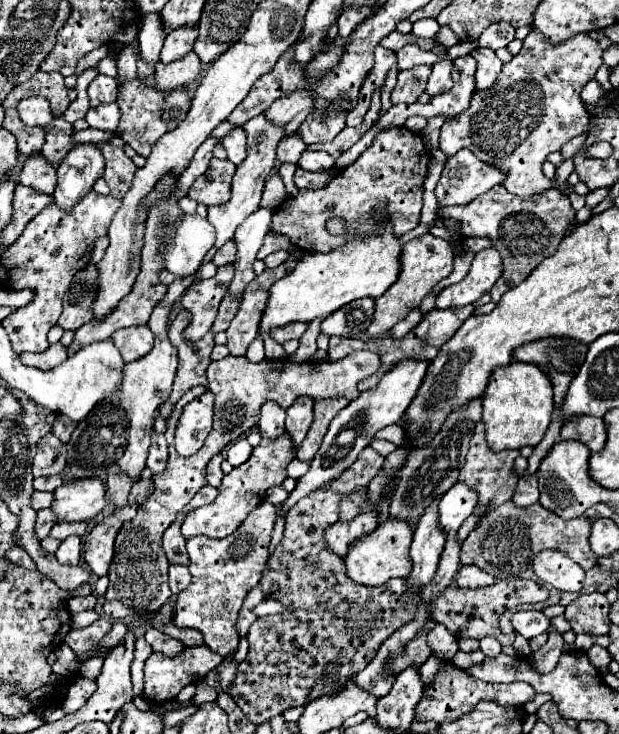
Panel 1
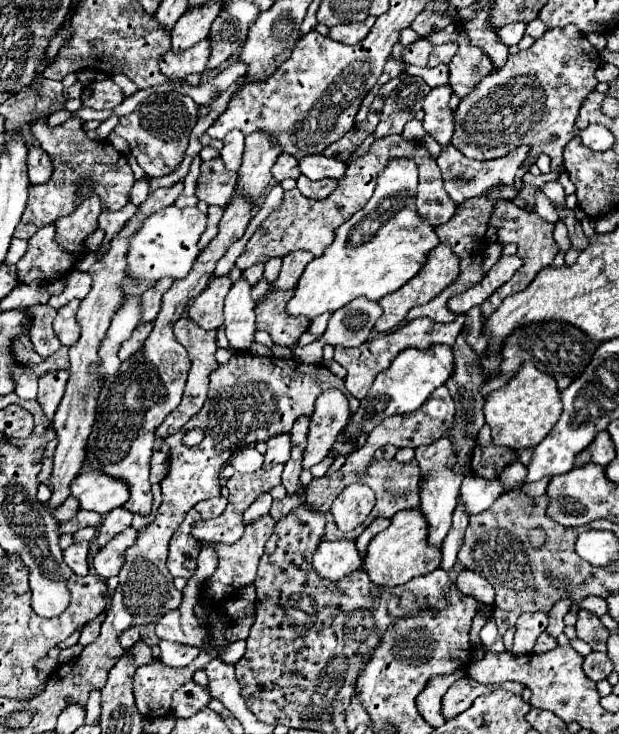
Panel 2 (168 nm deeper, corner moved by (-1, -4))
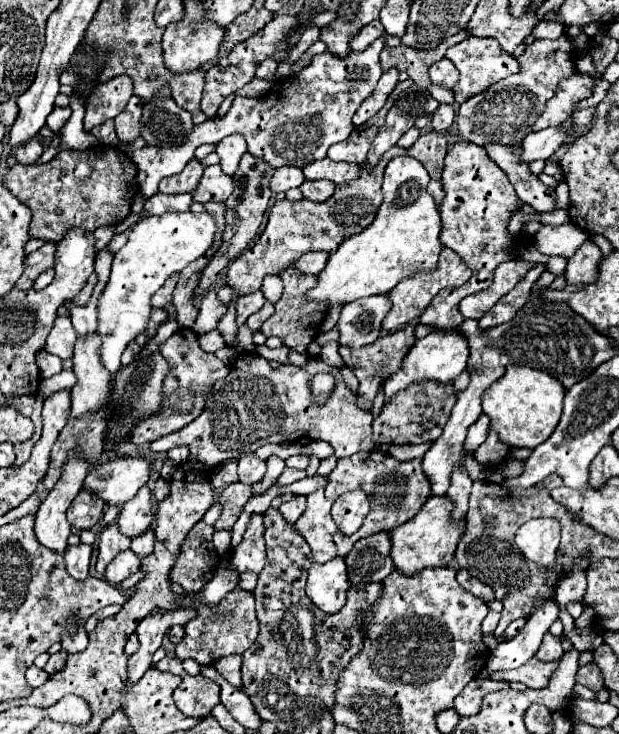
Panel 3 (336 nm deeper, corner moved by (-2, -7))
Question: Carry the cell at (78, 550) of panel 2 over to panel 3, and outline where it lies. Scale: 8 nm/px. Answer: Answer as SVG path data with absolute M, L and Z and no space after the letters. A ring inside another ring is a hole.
M76 545L76 547L68 547L64 551L64 559L66 559L66 569L74 579L86 579L88 577L88 567L90 567L90 553L92 547L90 545Z

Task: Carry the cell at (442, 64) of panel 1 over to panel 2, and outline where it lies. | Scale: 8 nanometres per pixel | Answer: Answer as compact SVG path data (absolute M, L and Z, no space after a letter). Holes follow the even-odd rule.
M439 86L433 88L423 102L425 132L429 132L441 146L449 144L455 126L455 116L449 108L449 98L451 98L451 88Z

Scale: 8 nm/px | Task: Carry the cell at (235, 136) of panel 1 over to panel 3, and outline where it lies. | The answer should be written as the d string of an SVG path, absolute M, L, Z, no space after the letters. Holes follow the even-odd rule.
M228 135L216 145L216 153L220 155L222 171L232 175L240 163L240 157L246 153L246 141L240 135Z

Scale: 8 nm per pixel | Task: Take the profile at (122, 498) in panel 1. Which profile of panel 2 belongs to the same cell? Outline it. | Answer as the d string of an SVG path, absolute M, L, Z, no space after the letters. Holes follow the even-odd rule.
M123 508L111 510L111 512L105 516L105 520L103 520L101 528L99 528L99 536L97 536L99 548L103 548L113 536L121 534L123 530L127 530L127 528L131 526L131 520L133 520L133 514L131 514L129 510L123 510Z

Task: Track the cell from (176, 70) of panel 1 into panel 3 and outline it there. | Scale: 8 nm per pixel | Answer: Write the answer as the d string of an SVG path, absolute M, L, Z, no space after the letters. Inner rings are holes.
M184 1L184 17L166 27L162 49L164 49L164 63L172 73L190 73L198 71L204 63L212 61L218 55L218 47L224 37L224 27L202 21L202 3L200 1Z

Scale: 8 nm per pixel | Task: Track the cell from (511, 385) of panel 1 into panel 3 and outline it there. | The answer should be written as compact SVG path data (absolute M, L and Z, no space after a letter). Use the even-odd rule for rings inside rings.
M508 365L506 373L484 393L482 409L490 417L490 429L498 433L502 443L508 447L534 449L556 429L556 421L560 421L562 415L562 397L564 387L548 373L526 365Z

